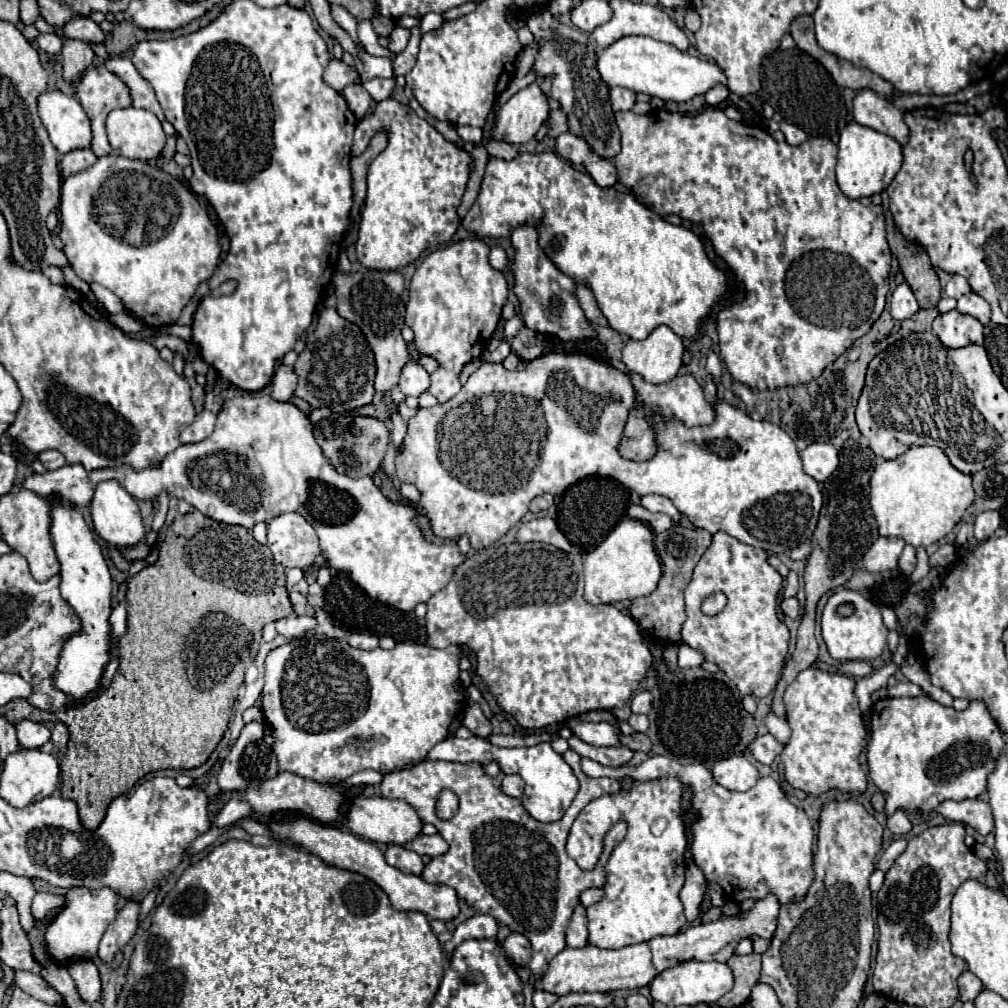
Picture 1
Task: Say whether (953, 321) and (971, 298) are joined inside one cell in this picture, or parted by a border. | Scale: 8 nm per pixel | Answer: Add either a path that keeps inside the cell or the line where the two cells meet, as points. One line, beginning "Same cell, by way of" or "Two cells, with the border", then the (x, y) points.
Two cells, with the border (956, 308), (965, 315), (971, 315), (971, 317), (975, 317), (975, 319), (977, 319), (977, 321), (980, 321), (986, 328)

